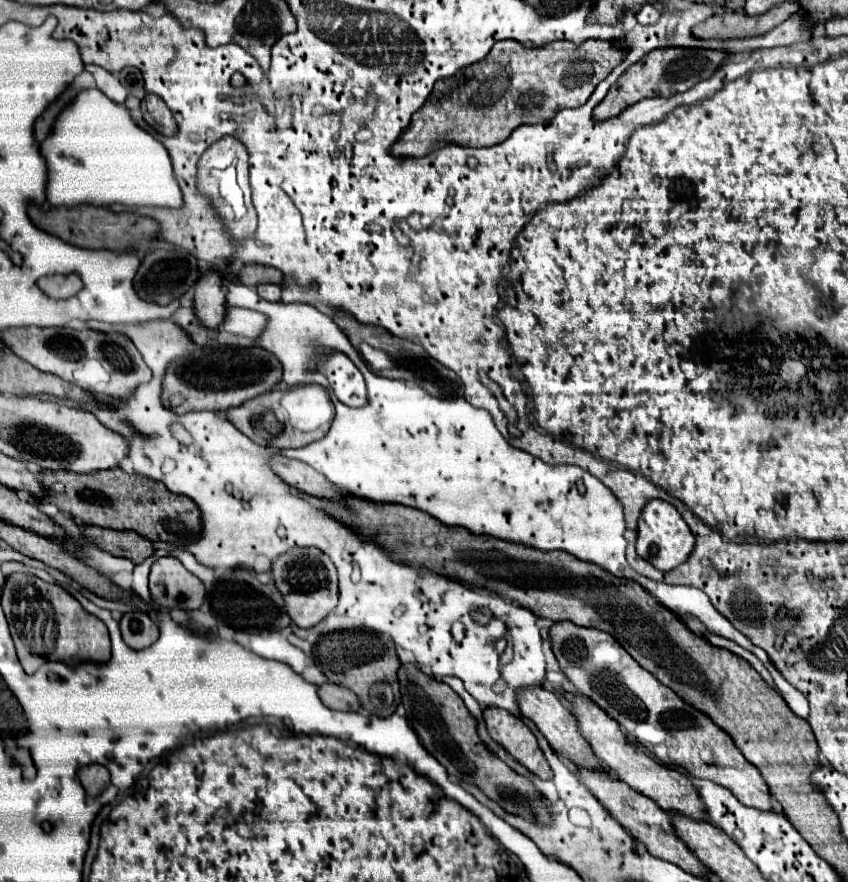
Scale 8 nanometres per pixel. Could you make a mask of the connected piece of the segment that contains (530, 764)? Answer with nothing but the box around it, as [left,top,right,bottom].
[484,708,552,780]

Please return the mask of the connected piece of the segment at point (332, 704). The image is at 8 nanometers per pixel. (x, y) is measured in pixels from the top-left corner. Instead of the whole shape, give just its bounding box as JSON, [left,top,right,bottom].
[318,682,360,712]

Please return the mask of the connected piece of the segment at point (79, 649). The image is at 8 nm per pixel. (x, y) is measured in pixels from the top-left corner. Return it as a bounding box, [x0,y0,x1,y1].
[2,576,110,674]

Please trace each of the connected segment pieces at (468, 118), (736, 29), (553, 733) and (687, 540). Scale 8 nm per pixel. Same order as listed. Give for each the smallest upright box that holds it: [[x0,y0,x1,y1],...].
[[392,40,626,156],[694,4,798,38],[518,686,606,770],[636,498,694,570]]

